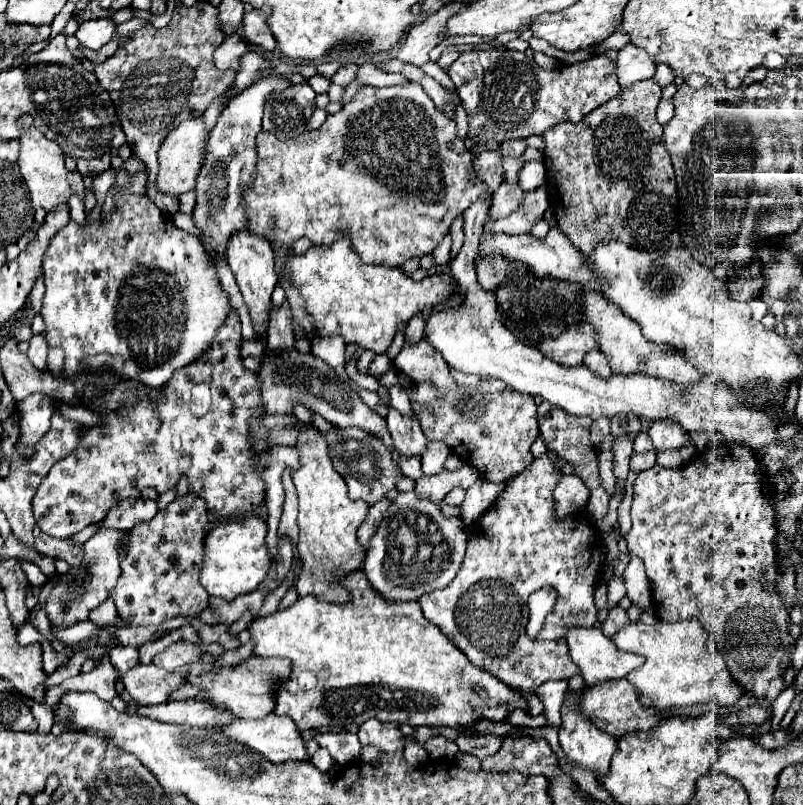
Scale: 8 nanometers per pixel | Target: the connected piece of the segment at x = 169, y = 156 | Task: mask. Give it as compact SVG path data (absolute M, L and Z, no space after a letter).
M205 116L185 120L165 138L163 146L159 148L159 166L161 166L159 176L157 176L159 192L179 196L179 194L195 188L195 180L199 176L199 170L203 168L205 158L209 154L207 140L209 140L209 132L205 128Z

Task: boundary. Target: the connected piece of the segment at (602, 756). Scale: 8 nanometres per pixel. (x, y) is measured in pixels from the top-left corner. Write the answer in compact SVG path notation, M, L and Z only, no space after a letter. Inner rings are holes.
M569 692L571 698L567 698L567 706L563 706L563 724L559 728L559 742L561 748L565 752L565 758L571 766L583 766L585 770L593 772L595 776L605 776L609 772L609 760L611 756L617 752L617 740L611 738L609 734L601 732L595 724L591 724L591 720L587 720L581 710L575 706L575 698L581 692Z

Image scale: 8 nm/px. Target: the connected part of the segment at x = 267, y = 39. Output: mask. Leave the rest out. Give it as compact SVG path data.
M251 10L243 16L243 38L249 42L249 44L255 44L255 46L261 46L263 50L275 50L277 42L269 30L269 26L265 24L265 18L267 18L267 10Z

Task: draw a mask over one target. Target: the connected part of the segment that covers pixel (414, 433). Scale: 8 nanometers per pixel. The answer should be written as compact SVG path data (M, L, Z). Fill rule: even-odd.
M389 408L387 414L387 428L393 438L393 446L403 456L423 456L425 452L425 434L419 426L419 420L411 416L401 416L395 408Z

